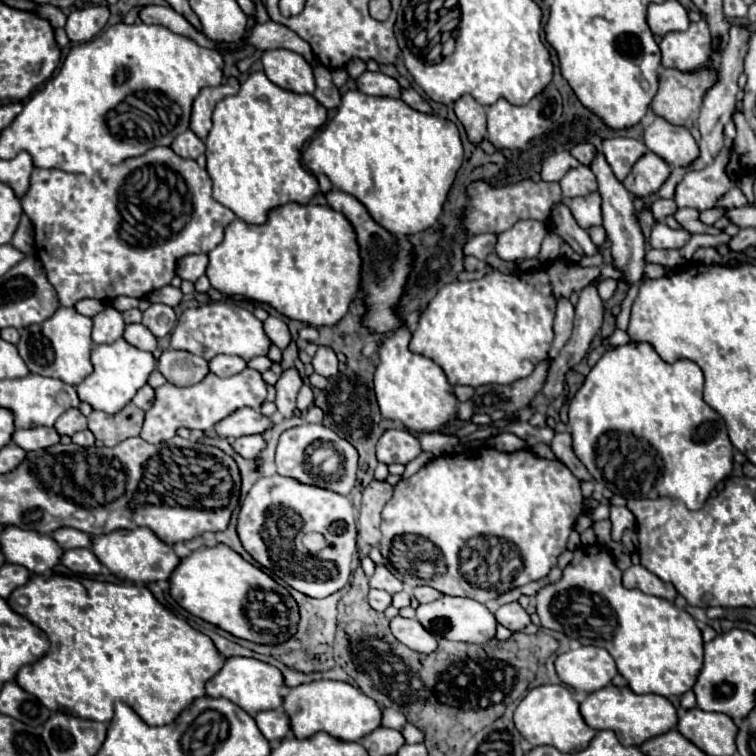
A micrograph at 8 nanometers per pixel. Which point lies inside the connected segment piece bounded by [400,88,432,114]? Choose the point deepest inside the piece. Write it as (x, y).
(409, 95)

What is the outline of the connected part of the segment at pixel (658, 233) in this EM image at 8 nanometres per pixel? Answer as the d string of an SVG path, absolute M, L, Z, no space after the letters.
M658 222L650 234L652 248L682 248L690 240L690 232L684 228L668 228L664 222Z

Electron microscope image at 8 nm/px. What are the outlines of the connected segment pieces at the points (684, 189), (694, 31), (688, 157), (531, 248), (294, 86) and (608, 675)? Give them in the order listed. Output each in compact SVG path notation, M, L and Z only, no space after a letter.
M732 142L720 150L720 154L714 158L714 164L706 166L704 170L692 170L684 174L674 192L674 202L678 208L688 206L702 212L718 204L718 200L732 188L732 178L726 172L730 152Z
M704 20L692 22L684 32L670 32L660 42L662 66L680 72L698 72L712 66L712 36Z
M658 118L644 130L646 146L658 154L668 166L690 166L698 160L700 150L692 134L684 126L668 124Z
M538 220L516 222L514 228L498 236L496 254L506 262L536 258L546 234L548 234L548 228L542 226L542 222Z
M284 48L264 50L262 66L264 66L264 74L274 84L286 90L292 90L298 94L312 94L316 90L312 66L292 50L284 50Z
M580 646L578 650L568 650L564 654L556 656L556 674L558 678L566 684L572 686L574 690L584 690L584 692L596 692L612 682L612 678L618 674L614 658L598 646Z

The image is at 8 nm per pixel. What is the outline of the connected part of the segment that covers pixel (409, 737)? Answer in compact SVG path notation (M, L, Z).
M406 724L400 732L404 734L404 738L406 738L408 744L422 744L424 742L424 732L420 728L412 726L412 724Z

